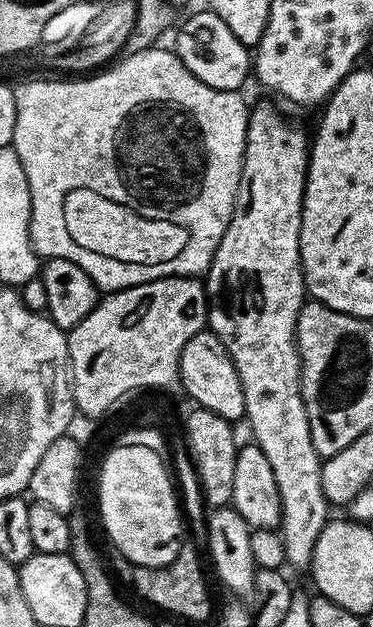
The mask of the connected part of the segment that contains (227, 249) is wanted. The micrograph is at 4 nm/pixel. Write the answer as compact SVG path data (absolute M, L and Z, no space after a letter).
M261 102L258 106L254 105L250 109L237 203L233 209L227 232L223 232L223 240L219 240L219 248L215 252L213 262L209 265L207 277L203 282L207 295L208 329L219 336L219 340L227 348L227 352L239 372L239 380L243 388L243 400L245 401L245 418L247 423L249 422L250 428L253 429L252 441L259 448L263 448L263 456L267 456L267 460L271 463L271 472L275 472L275 484L279 484L279 500L281 501L279 533L283 540L285 560L290 567L292 565L308 567L312 563L315 540L319 540L319 532L325 527L325 523L330 517L329 510L331 511L331 503L323 496L323 484L321 483L323 459L315 452L315 444L311 444L311 428L307 420L307 408L303 404L303 396L301 395L301 357L297 351L297 317L307 301L305 274L301 271L301 209L305 199L305 173L309 170L310 149L311 142L307 134L305 138L304 132L295 123L288 122L271 103Z

